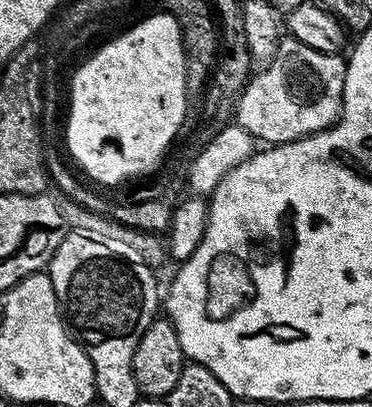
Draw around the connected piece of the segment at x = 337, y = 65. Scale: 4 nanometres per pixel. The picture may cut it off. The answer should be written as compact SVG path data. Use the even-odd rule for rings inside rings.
M292 38L282 39L262 72L254 71L245 83L237 98L235 123L265 146L295 142L330 128L341 115L345 65L340 55L303 46L303 42Z

